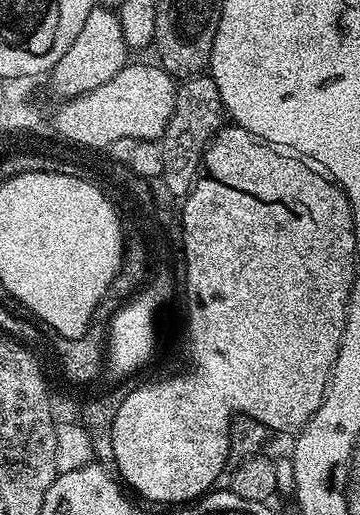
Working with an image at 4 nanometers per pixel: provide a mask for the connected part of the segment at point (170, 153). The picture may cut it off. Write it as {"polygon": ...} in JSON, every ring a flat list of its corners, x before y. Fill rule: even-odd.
{"polygon":[[210,74,188,76,176,87,173,118,169,118,169,126,165,126,165,134,159,144,163,159,161,184,167,187,169,195,183,198,191,191,195,177,201,171,203,151,207,149,211,137,224,120,225,109,221,102,221,94]]}

